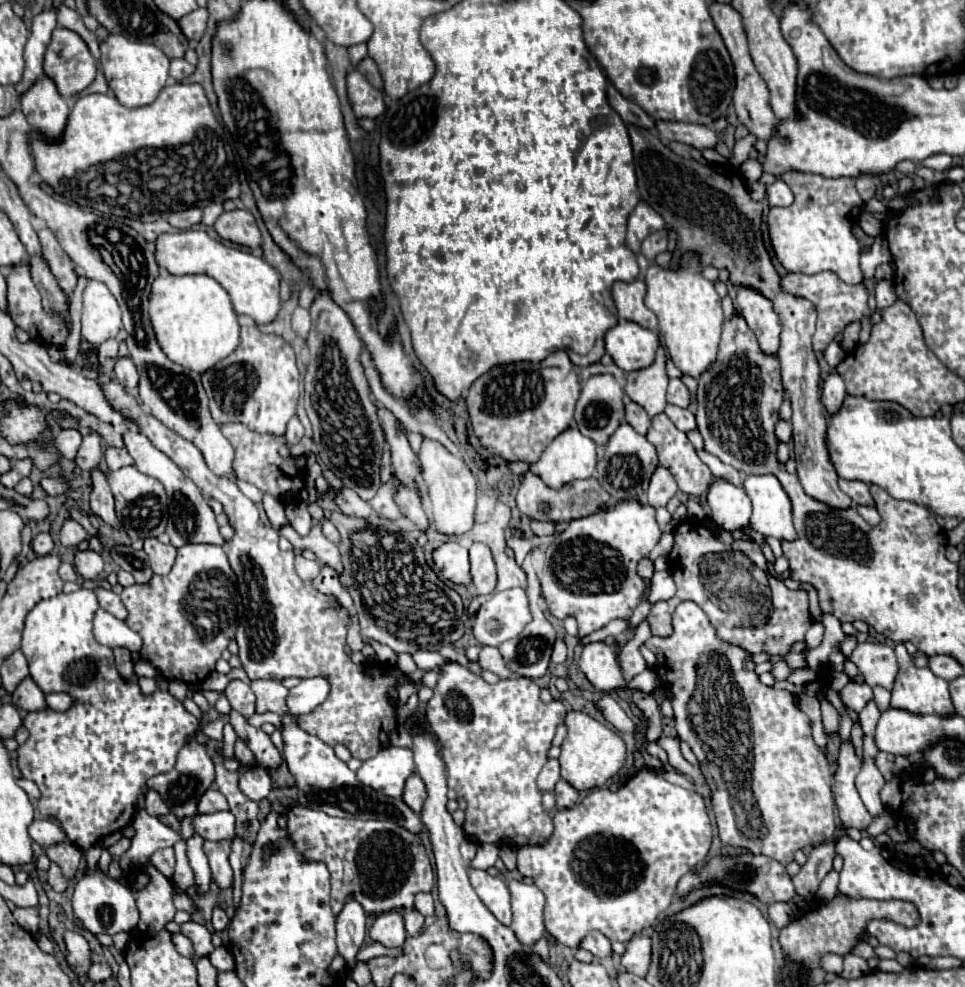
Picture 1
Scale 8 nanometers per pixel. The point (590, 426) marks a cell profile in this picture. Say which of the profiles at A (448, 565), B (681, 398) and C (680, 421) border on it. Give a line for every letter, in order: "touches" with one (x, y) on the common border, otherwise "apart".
A: apart
B: apart
C: apart

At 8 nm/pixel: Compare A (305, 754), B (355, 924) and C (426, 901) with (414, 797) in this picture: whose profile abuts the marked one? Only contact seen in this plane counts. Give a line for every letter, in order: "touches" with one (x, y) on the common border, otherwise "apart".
A: touches (409, 807)
B: apart
C: apart

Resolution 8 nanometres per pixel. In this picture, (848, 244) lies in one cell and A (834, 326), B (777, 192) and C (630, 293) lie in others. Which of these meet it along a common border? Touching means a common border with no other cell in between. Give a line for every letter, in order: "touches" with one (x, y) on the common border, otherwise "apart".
A: touches (827, 270)
B: touches (791, 192)
C: apart

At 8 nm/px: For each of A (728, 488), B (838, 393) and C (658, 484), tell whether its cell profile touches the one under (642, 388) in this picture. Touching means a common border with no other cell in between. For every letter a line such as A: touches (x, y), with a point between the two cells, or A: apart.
A: apart
B: apart
C: apart

